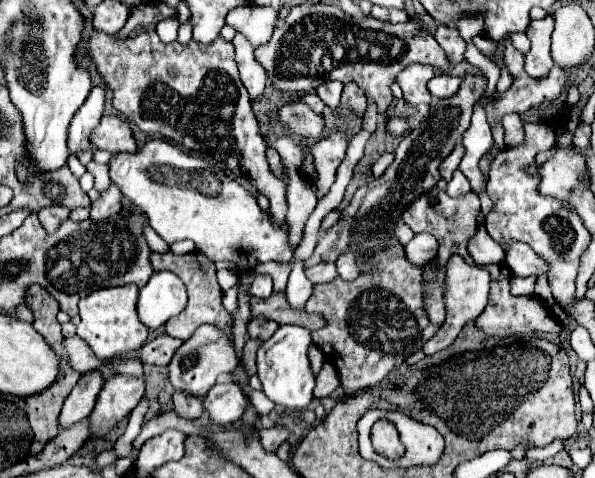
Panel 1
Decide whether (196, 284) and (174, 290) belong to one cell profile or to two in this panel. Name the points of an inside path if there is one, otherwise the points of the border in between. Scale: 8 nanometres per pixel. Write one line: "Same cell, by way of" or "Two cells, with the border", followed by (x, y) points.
Two cells, with the border (155, 271), (168, 270), (173, 272), (186, 286), (188, 294), (187, 305), (182, 312), (171, 318)

